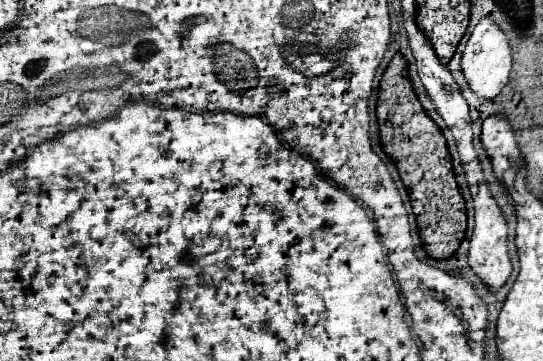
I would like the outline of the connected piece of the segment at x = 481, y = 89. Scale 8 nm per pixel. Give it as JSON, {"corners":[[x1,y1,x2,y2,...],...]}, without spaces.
{"corners":[[481,20,475,26,475,30,469,36,469,42,465,46,465,54,461,58,461,70,463,70,463,76,469,84,469,88,483,100,493,100,507,84,509,72,511,72,511,48,509,48,503,32,499,28,495,28,495,24,491,24,491,20]]}

